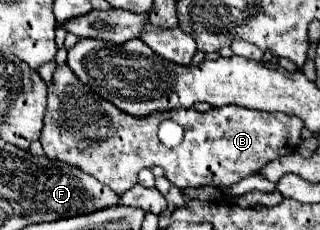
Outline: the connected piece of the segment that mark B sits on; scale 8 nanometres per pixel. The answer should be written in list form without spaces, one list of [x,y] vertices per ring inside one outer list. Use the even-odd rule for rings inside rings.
[[[68,65],[56,67],[52,85],[48,87],[48,109],[44,119],[44,135],[40,137],[42,149],[48,159],[62,161],[68,165],[78,167],[80,171],[96,177],[100,183],[108,185],[116,193],[124,193],[132,189],[138,183],[138,171],[146,169],[150,165],[160,165],[166,169],[168,181],[174,183],[180,189],[192,187],[200,189],[204,185],[212,187],[228,187],[238,183],[250,173],[260,171],[266,163],[294,153],[296,145],[300,143],[300,129],[304,127],[304,121],[296,115],[288,113],[266,113],[266,111],[248,111],[242,107],[222,107],[222,109],[210,109],[208,113],[198,111],[168,111],[164,115],[148,115],[144,119],[132,119],[130,115],[124,115],[120,109],[112,107],[106,99],[100,99],[90,87],[80,83],[76,75],[70,71]],[[162,119],[174,119],[184,129],[184,141],[168,149],[158,141],[158,125]]]

